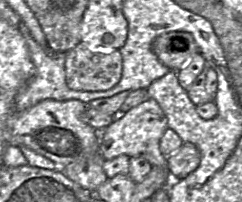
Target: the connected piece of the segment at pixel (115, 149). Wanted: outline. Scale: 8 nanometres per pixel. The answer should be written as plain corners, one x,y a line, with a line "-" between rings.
152,98
121,113
103,131
99,131
98,153
103,160
111,160
119,155
141,157
152,167
166,168
167,156
160,151
160,140
168,128
167,118
159,104

